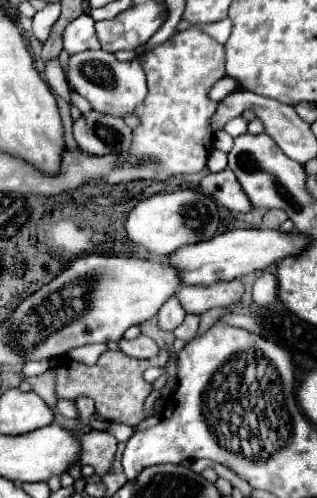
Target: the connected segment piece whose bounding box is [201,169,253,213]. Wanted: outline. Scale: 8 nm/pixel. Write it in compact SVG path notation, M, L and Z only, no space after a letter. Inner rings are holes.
M223 169L219 173L207 173L201 179L201 189L207 195L213 195L229 211L247 213L253 209L249 199L241 191L241 185L237 183L233 171L229 171L229 169Z

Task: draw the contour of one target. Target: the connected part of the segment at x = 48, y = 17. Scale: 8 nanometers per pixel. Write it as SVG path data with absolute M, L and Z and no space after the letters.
M49 3L45 9L37 11L33 17L33 33L39 41L45 41L49 35L51 25L59 19L61 13L61 3Z

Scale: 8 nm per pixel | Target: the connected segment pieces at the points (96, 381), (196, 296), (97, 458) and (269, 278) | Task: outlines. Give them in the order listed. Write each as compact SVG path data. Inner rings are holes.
M105 351L95 365L83 365L79 361L65 361L55 371L55 395L57 399L77 399L81 395L91 397L95 401L95 409L109 421L137 425L145 419L145 399L153 391L153 387L143 379L143 371L153 365L165 365L169 359L167 351L161 351L157 357L151 359L133 359L123 351Z
M221 281L213 285L185 285L177 291L177 299L185 313L203 315L209 309L215 307L231 307L235 305L243 295L243 283L241 281Z
M91 431L91 433L75 433L81 439L83 453L80 462L82 465L91 465L95 474L103 476L112 468L117 451L118 441L107 431Z
M261 275L253 285L253 301L261 307L271 305L277 297L277 283L273 275Z

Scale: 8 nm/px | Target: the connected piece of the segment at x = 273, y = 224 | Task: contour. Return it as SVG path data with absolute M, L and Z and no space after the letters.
M269 209L263 217L263 227L267 229L279 229L279 225L285 221L285 211L281 209Z

